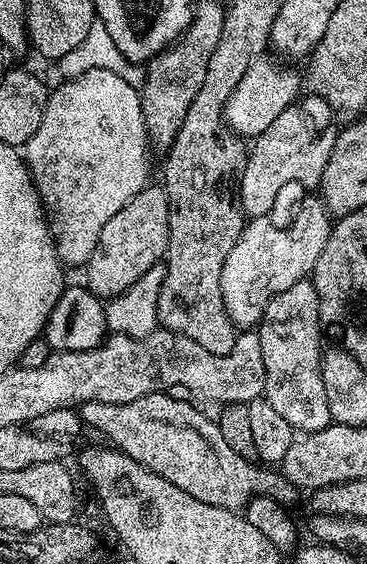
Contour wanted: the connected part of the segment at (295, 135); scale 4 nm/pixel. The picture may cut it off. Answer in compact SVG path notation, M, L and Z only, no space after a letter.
M298 107L280 111L276 119L259 137L253 138L246 155L246 166L240 183L238 199L242 202L242 212L247 218L264 217L273 214L278 196L289 185L303 185L306 191L314 191L321 186L324 167L328 155L332 155L335 134L318 133L310 130L304 114Z

